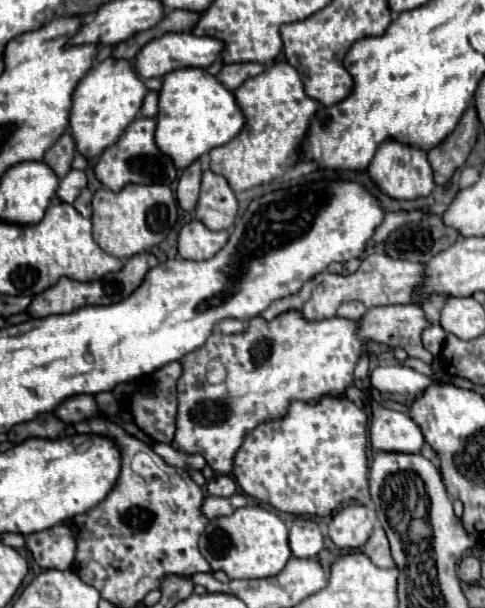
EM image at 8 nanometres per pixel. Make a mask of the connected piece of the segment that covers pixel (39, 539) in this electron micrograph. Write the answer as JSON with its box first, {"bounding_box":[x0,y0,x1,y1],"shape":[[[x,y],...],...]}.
{"bounding_box":[26,524,76,570],"shape":[[[58,524],[54,528],[26,536],[26,548],[42,568],[70,570],[74,562],[76,542],[70,528]]]}

